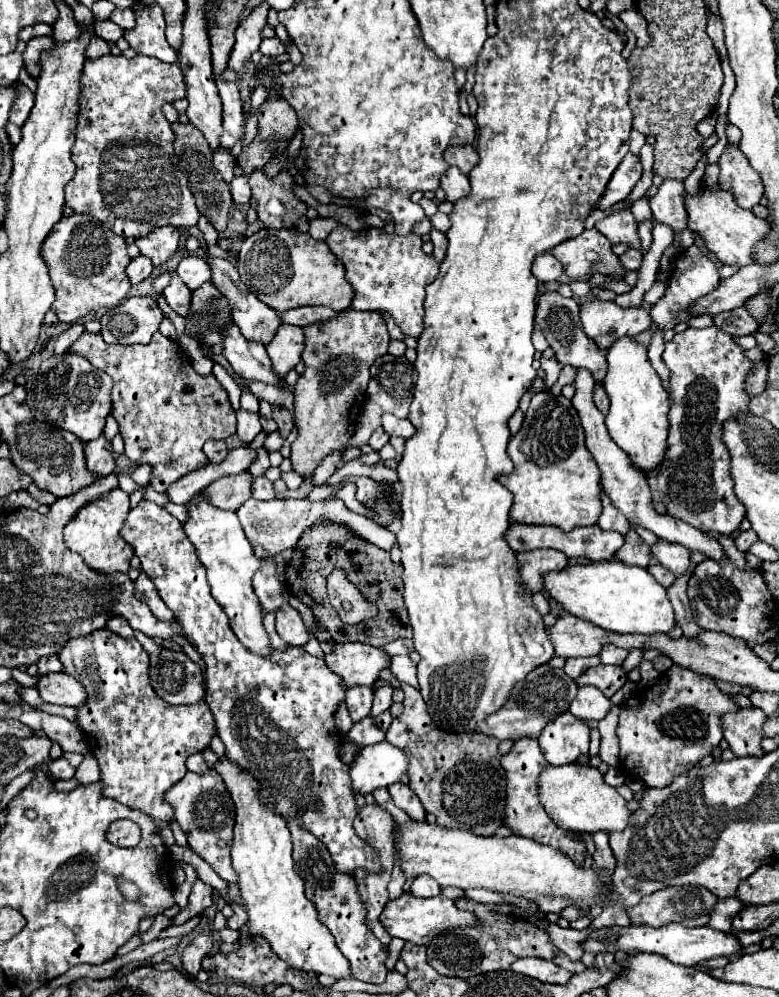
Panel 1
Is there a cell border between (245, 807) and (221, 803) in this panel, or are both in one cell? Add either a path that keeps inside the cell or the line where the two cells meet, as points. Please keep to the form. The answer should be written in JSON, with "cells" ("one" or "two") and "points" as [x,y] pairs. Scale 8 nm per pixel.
{"cells":"two","points":[[214,769],[222,776],[222,781],[226,789],[229,790],[235,807],[231,862],[238,876],[237,884]]}

